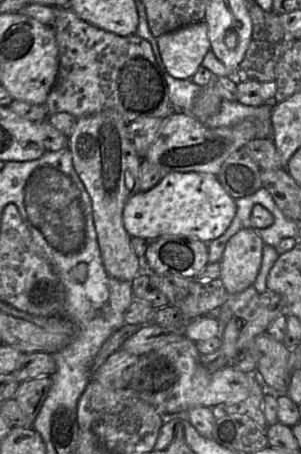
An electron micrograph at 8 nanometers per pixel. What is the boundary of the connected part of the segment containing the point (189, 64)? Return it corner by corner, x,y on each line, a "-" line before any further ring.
205,22
181,27
157,38
160,59
166,72
176,79
190,79
211,50

